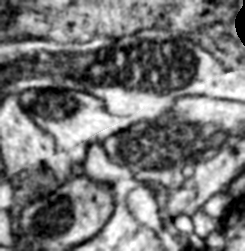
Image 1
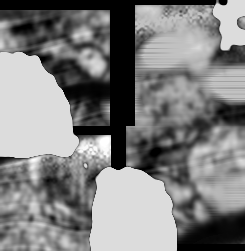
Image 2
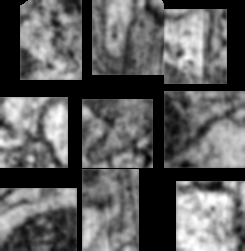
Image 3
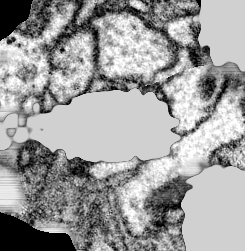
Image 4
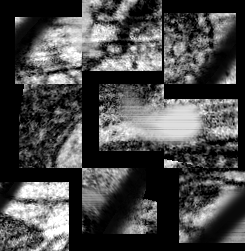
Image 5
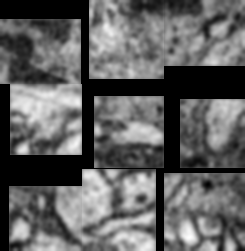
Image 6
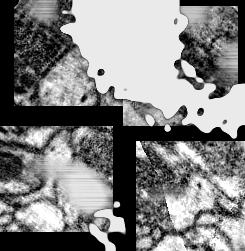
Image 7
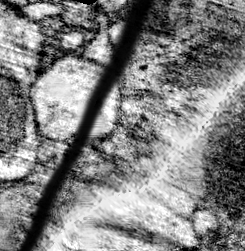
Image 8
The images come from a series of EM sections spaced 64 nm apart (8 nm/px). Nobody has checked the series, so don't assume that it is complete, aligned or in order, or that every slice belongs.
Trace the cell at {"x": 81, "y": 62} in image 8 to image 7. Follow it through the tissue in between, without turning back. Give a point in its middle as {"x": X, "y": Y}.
{"x": 70, "y": 91}

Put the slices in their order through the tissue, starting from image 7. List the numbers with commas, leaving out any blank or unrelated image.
7, 1, 5, 2, 4, 3, 6, 8

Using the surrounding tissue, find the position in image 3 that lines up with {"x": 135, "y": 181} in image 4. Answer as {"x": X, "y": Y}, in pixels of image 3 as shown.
{"x": 113, "y": 234}

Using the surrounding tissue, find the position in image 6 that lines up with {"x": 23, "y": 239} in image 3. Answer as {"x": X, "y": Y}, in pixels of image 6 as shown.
{"x": 142, "y": 155}

